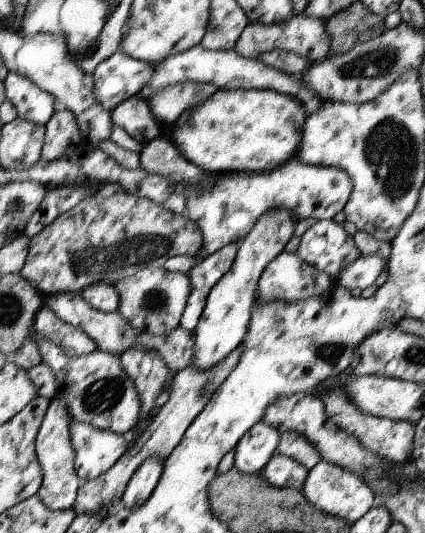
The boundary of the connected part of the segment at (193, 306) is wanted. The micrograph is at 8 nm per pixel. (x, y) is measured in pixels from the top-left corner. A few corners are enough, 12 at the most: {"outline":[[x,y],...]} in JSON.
{"outline":[[238,242],[187,273],[190,293],[180,326],[191,333],[210,290],[232,268]]}

